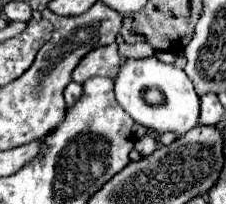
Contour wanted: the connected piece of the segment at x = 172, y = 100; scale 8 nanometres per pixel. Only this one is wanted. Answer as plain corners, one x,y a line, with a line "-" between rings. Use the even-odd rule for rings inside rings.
157,57
147,59
125,59
117,79
115,79
115,95
119,105
133,117
135,123
163,135
167,131
177,137
185,135
197,125
199,119
199,95
195,93
193,83
185,75
181,67
161,63
-
159,89
163,93
163,103
149,103
147,91

